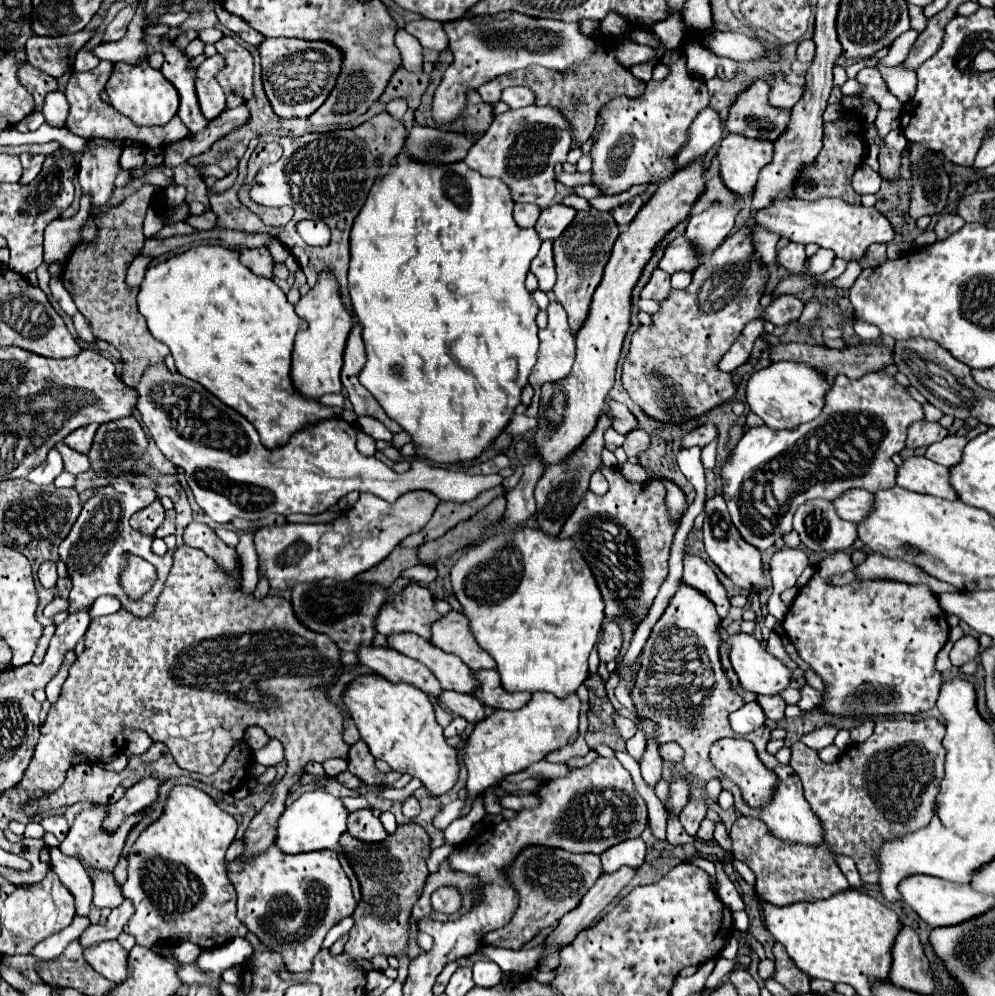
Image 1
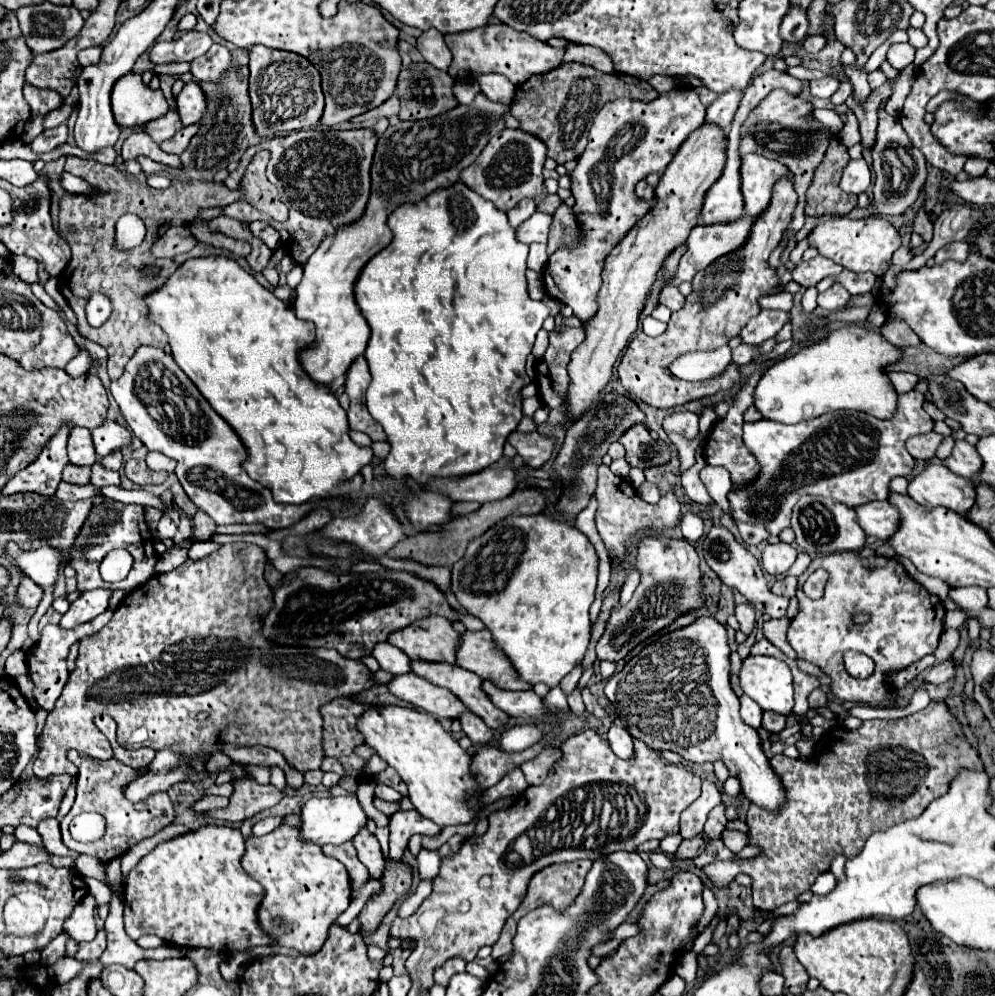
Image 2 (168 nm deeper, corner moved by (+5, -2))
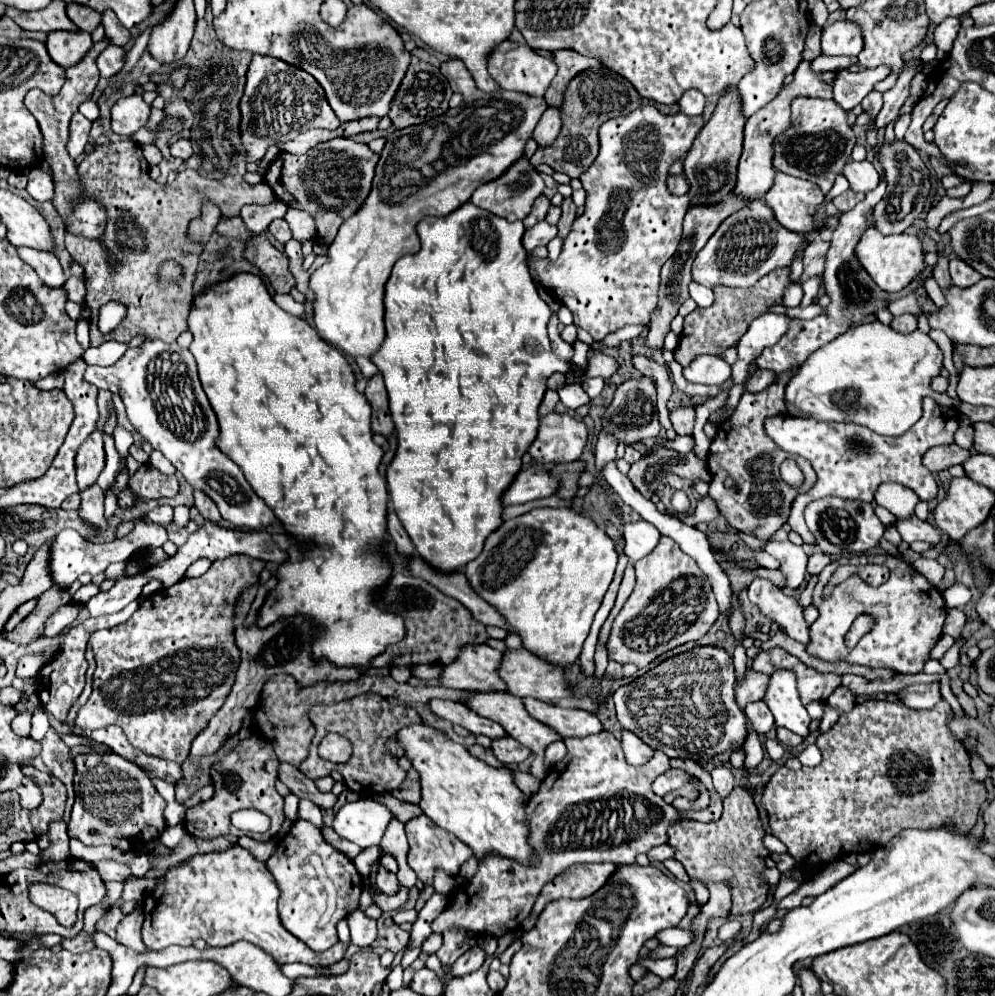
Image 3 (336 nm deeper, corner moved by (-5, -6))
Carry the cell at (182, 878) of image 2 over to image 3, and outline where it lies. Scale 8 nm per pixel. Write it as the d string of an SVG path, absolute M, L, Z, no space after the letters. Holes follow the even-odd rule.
M234 846L226 852L210 852L210 854L196 854L190 858L184 866L172 868L164 880L164 884L158 884L156 890L144 900L144 928L142 938L146 944L146 950L162 950L166 946L192 946L194 940L204 940L212 948L224 948L238 940L246 940L250 944L260 946L266 954L274 956L278 964L288 962L302 962L310 966L332 966L340 962L346 954L346 948L350 942L336 942L326 952L312 952L304 942L300 942L296 936L292 936L278 918L278 898L280 888L276 886L274 876L268 872L266 864L258 862L248 850L242 846Z

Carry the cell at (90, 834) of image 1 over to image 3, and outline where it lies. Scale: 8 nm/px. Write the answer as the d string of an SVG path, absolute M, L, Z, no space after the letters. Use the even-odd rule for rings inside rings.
M114 752L76 754L74 764L76 800L72 806L72 818L68 822L70 836L76 836L86 846L110 844L120 850L140 850L166 830L162 814L166 800L156 792L152 780L142 768ZM90 828L96 830L94 836L90 834Z

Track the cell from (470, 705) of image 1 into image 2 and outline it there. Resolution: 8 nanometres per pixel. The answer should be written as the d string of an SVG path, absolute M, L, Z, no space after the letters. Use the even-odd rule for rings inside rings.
M464 712L460 714L460 724L462 724L462 730L464 734L472 740L472 744L486 744L490 742L494 736L492 736L492 730L484 724L484 720L480 720L476 714L472 712Z

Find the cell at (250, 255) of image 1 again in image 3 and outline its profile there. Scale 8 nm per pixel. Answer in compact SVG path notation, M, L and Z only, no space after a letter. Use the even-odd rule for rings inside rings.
M222 216L222 218L218 220L216 230L218 230L218 234L222 234L222 236L230 236L230 238L242 240L244 244L252 238L252 234L246 230L246 226L244 226L244 222L242 222L240 216L230 216L230 218Z

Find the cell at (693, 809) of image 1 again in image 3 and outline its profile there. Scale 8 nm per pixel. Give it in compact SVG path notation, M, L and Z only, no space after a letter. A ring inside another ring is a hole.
M724 764L722 766L716 766L712 770L712 780L714 780L716 792L722 798L726 798L732 792L732 788L734 788L734 774L732 774L732 768L730 766L724 766Z

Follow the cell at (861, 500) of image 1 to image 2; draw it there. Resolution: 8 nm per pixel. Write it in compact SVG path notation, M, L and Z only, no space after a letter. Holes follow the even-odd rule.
M868 502L856 506L856 518L866 536L876 536L886 540L898 526L898 512L888 502Z

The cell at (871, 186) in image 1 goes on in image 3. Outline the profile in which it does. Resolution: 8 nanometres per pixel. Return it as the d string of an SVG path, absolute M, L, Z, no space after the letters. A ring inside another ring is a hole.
M848 162L844 166L844 178L850 182L850 190L854 192L870 192L878 186L881 180L881 174L874 168L872 162Z

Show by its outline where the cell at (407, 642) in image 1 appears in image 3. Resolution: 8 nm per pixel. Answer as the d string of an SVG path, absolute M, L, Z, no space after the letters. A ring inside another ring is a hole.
M474 692L474 694L468 698L468 702L470 702L470 708L472 708L472 710L476 710L480 716L486 716L486 718L498 722L498 724L506 730L508 736L512 736L512 738L518 740L520 744L528 746L528 748L536 754L536 758L534 758L534 762L532 762L532 768L530 768L530 774L536 776L538 780L542 780L542 778L544 778L544 750L546 750L548 744L552 744L552 742L556 742L556 740L562 740L562 736L558 736L558 732L550 730L546 724L542 724L542 722L538 722L536 718L532 718L532 716L526 712L524 702L522 702L518 696L512 696L512 694L508 694L508 692L496 692L496 694L494 694L494 692Z

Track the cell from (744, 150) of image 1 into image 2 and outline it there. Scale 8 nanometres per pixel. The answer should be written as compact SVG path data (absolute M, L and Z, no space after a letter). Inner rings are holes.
M744 154L740 156L740 182L744 196L744 216L758 216L764 212L764 206L770 202L772 186L782 176L788 176L790 170L770 158L760 154Z

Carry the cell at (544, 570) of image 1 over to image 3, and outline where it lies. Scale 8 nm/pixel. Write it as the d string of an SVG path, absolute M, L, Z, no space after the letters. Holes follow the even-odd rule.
M534 508L528 514L506 520L490 534L482 554L472 560L464 572L470 586L486 602L496 606L506 622L520 634L526 650L556 666L570 668L582 652L594 614L614 578L616 562L618 552L614 550L614 542L590 518L572 508Z

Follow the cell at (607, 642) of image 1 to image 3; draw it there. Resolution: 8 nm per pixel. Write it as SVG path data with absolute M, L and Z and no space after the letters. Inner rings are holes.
M662 536L658 546L636 562L636 586L612 622L608 656L620 664L632 662L646 668L668 650L700 640L716 618L718 604L708 578L672 538Z

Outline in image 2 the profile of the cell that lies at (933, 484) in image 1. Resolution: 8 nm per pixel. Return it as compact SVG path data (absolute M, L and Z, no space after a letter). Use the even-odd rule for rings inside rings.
M930 464L910 478L908 496L926 508L946 506L958 514L966 514L976 500L976 490L970 480L956 476L944 464Z

